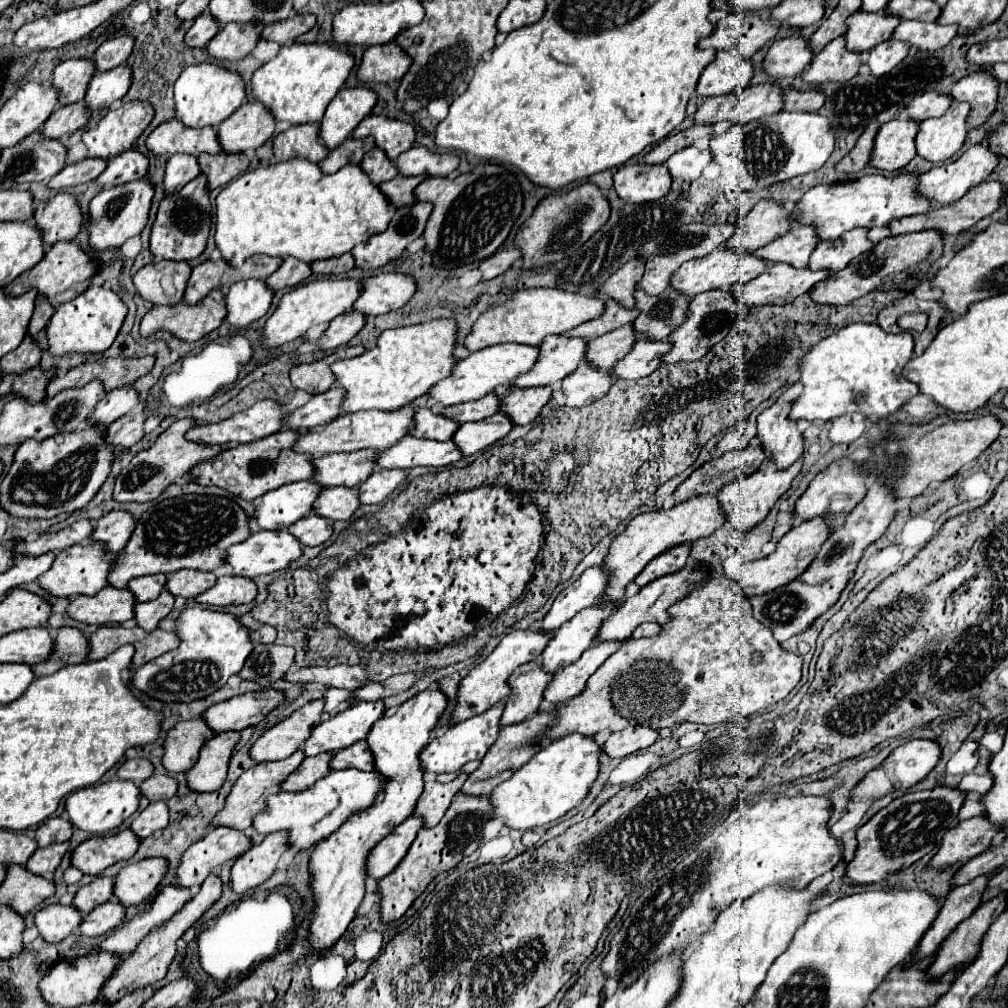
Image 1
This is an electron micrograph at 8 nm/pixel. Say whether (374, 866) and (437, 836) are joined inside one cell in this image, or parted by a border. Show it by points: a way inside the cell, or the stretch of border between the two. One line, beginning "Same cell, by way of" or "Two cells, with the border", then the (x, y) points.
Two cells, with the border (379, 880), (395, 871), (398, 863), (401, 863), (402, 859), (406, 856), (416, 835), (423, 828)

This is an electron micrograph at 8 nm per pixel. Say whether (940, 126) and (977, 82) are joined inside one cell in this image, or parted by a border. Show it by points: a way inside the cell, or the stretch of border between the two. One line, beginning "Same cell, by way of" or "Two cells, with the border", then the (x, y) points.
Two cells, with the border (952, 101), (961, 101), (970, 104), (970, 113), (968, 113), (968, 116), (966, 117), (967, 128), (969, 129)

